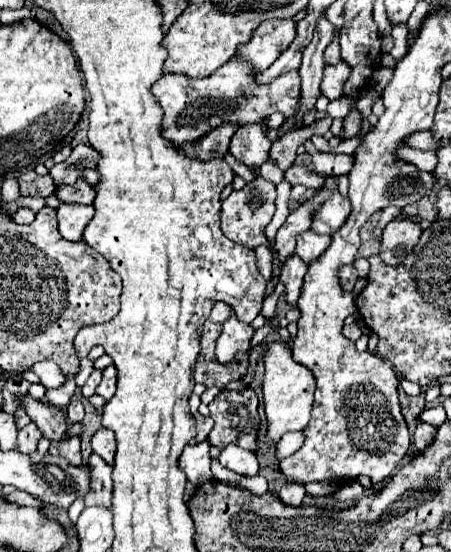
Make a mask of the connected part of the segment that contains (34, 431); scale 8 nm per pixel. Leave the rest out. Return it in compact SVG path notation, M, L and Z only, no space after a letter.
M33 422L27 424L23 430L19 430L19 452L23 452L23 454L35 452L39 438L41 438L39 428Z

